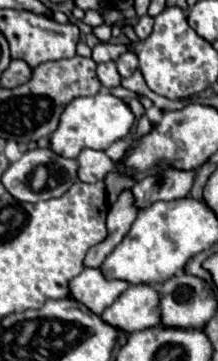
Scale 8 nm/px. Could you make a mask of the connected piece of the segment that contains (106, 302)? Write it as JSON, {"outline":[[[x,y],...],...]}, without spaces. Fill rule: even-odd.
{"outline":[[[85,268],[79,276],[75,276],[71,282],[71,296],[85,304],[91,312],[103,314],[105,308],[109,308],[121,292],[129,288],[127,280],[107,280],[99,268]]]}

